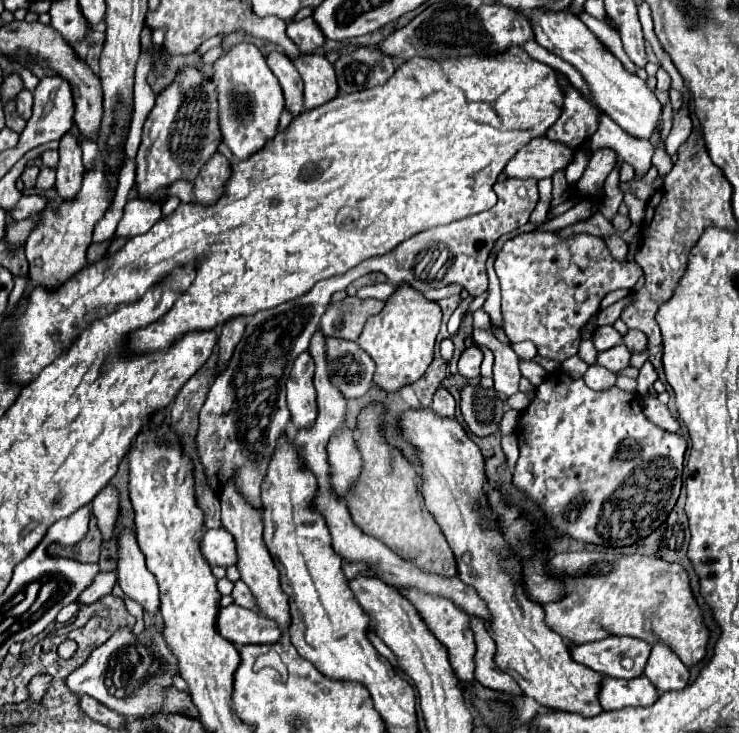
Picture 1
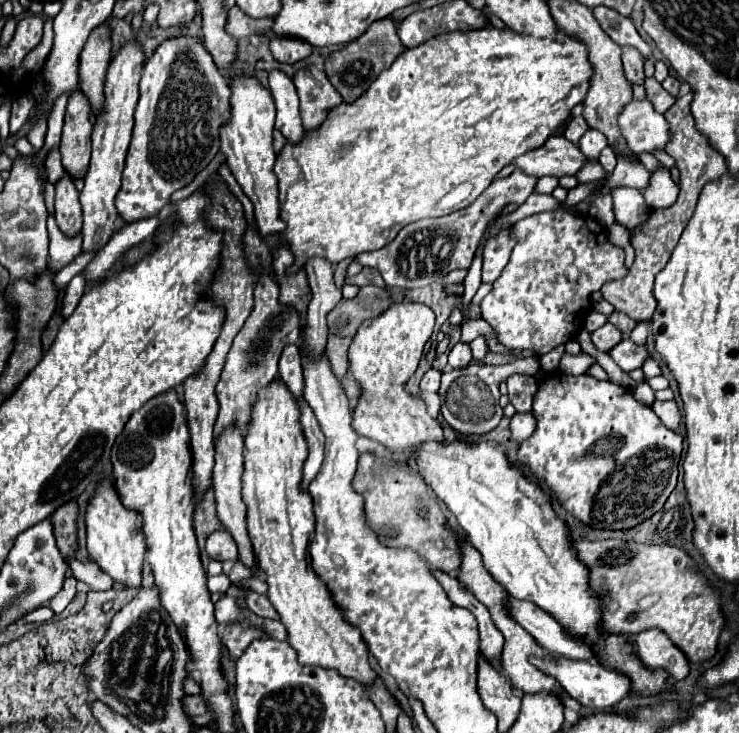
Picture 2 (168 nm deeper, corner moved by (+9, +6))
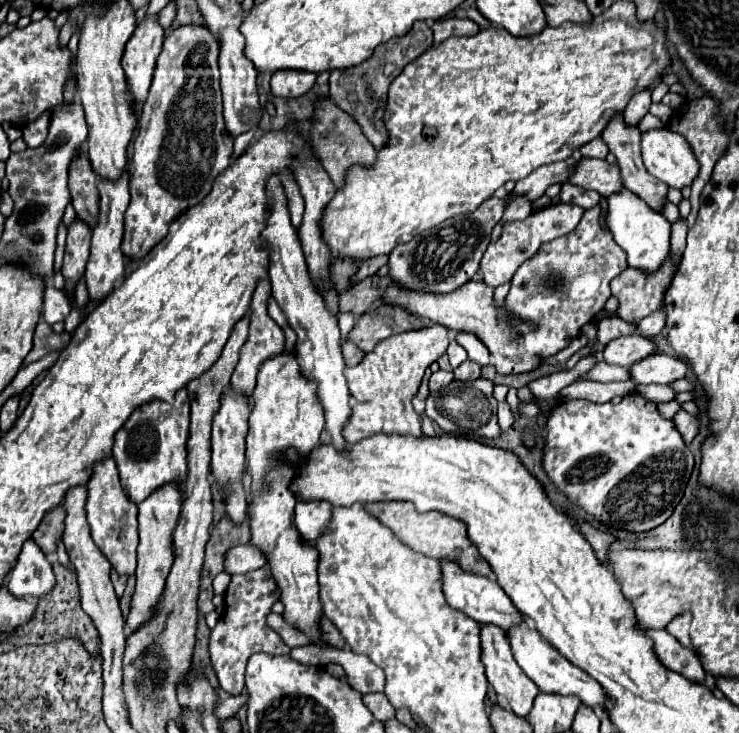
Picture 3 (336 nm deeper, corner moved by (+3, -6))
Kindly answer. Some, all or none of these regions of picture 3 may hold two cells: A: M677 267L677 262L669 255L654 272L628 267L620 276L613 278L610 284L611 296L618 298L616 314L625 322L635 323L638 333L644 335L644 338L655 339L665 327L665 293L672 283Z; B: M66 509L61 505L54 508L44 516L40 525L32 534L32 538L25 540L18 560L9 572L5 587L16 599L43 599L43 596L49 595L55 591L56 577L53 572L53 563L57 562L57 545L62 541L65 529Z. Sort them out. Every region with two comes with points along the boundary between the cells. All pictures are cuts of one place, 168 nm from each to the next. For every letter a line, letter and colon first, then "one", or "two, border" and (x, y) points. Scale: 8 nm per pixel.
A: two, border (663, 308), (650, 313), (635, 323)
B: two, border (32, 537), (40, 550), (52, 563)

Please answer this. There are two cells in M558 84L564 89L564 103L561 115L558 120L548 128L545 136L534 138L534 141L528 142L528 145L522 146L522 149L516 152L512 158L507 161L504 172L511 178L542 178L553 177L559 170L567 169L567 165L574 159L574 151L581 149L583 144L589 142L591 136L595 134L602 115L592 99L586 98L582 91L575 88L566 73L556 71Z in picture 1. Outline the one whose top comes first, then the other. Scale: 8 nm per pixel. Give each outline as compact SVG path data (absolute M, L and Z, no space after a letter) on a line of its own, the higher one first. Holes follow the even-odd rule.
M556 73L558 84L564 89L563 109L559 119L548 128L545 136L575 151L589 142L599 128L604 113L592 103L592 99L586 98L582 91L571 84L566 73Z
M540 136L522 146L522 149L507 161L502 172L511 178L542 180L553 177L559 170L567 169L571 159L574 159L571 148L549 140L546 136Z

